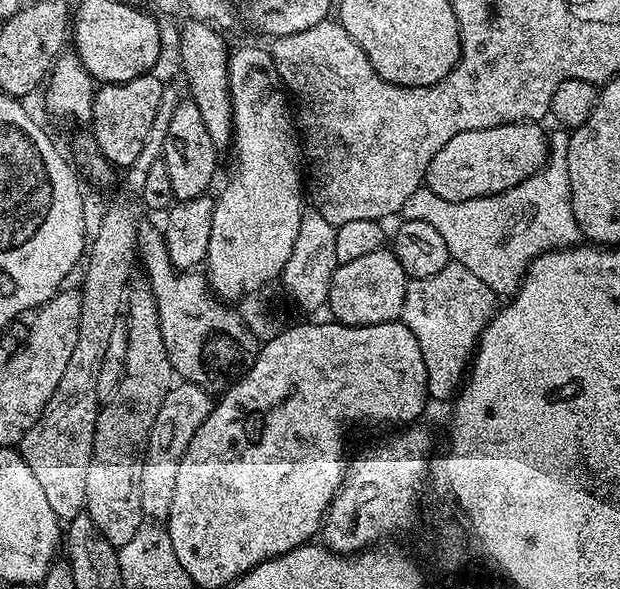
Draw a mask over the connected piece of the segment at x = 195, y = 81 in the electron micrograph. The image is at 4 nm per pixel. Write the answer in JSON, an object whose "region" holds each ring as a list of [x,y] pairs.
{"region":[[[197,18],[191,21],[182,28],[182,66],[190,78],[188,96],[200,110],[212,142],[229,145],[234,139],[234,107],[230,97],[230,52],[222,37],[225,35],[207,21]]]}

